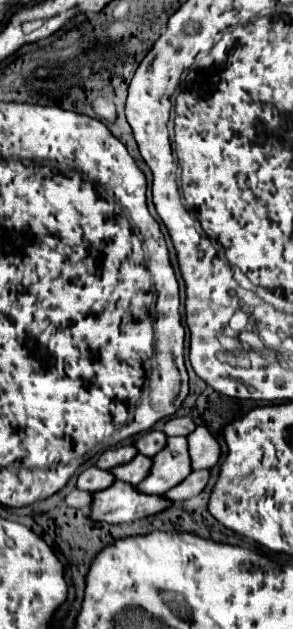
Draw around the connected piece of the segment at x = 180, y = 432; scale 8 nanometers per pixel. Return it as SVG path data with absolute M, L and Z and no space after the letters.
M176 416L164 424L162 432L166 432L166 436L188 436L194 428L196 424L192 422L190 416Z

